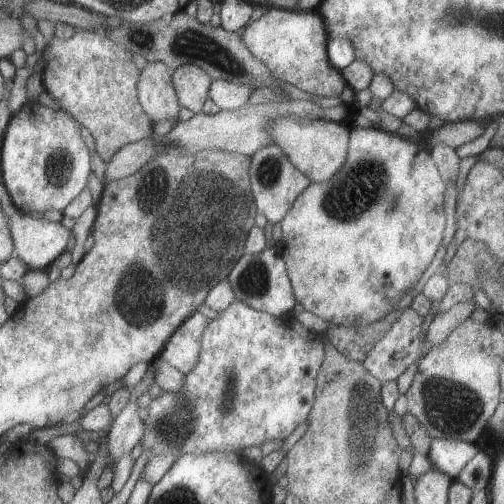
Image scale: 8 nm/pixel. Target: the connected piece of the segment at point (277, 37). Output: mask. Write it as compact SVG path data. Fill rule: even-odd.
M268 7L259 20L246 27L246 32L241 38L248 51L255 58L262 60L271 69L274 77L282 83L291 84L297 89L321 97L340 97L347 86L341 71L330 63L327 52L329 35L323 17L316 9L306 12L299 8L280 10L280 8Z

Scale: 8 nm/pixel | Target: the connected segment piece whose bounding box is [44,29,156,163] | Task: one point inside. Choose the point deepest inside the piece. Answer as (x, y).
(94, 80)

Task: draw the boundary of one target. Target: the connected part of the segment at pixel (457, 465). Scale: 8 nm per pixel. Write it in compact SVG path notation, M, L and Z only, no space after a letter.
M434 439L428 458L433 466L456 480L461 469L480 451L475 443Z

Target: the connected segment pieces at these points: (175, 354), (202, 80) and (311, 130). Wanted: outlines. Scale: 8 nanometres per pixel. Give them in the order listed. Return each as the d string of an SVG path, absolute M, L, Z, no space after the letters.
M196 311L167 341L160 357L176 368L182 375L192 373L201 354L201 341L209 319Z
M180 65L172 74L179 104L194 115L201 113L209 98L212 78L195 65Z
M287 117L277 119L267 131L273 144L282 148L288 159L311 183L324 183L332 179L346 163L352 127L327 119L298 119Z

